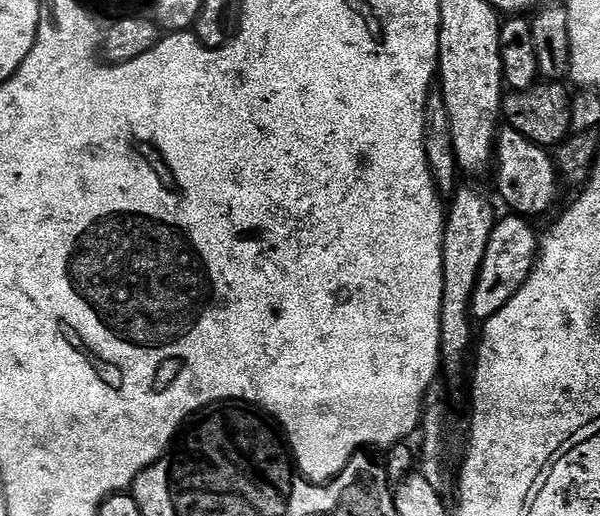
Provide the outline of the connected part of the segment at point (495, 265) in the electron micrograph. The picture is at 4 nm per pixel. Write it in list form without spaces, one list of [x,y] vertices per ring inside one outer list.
[[[499,217],[495,221],[492,236],[488,240],[488,252],[484,252],[484,264],[470,297],[470,316],[474,320],[485,320],[500,312],[500,308],[504,308],[504,304],[508,304],[508,300],[520,292],[538,260],[540,234],[530,227],[533,225],[525,217],[506,217],[510,218]]]

